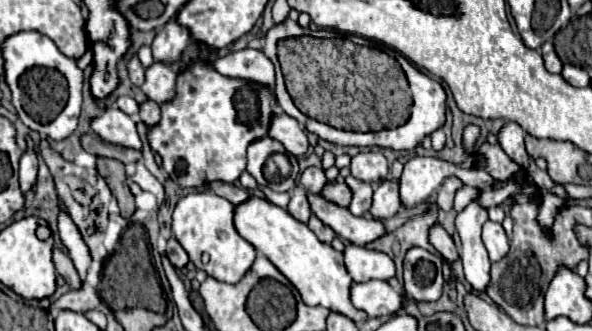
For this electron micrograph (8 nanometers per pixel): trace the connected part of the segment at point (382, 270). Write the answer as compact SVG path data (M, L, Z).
M347 244L343 256L345 256L345 268L353 278L353 282L367 282L373 278L389 280L395 276L395 264L383 252Z

